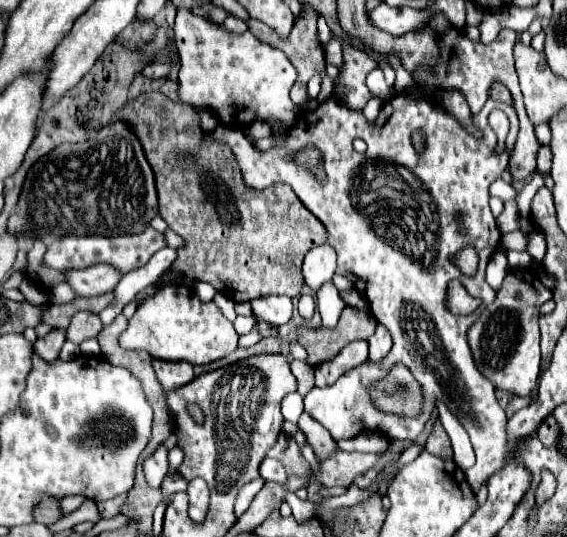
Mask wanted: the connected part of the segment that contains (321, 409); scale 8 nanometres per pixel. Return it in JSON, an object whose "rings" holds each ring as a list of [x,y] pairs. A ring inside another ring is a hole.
{"rings":[[[400,93],[384,103],[376,121],[366,123],[362,111],[352,111],[340,99],[330,97],[316,111],[302,115],[296,127],[282,129],[278,123],[272,123],[276,135],[284,135],[282,147],[258,151],[244,139],[244,145],[238,145],[238,129],[222,129],[220,125],[214,133],[210,133],[210,137],[232,147],[248,187],[264,189],[282,181],[294,189],[306,209],[324,223],[328,243],[338,253],[336,273],[350,279],[356,289],[368,297],[374,317],[392,333],[394,347],[386,359],[380,363],[362,363],[348,375],[342,375],[332,387],[314,387],[304,397],[304,409],[320,421],[320,425],[326,427],[336,441],[352,439],[360,431],[368,429],[380,429],[392,439],[416,441],[428,421],[428,407],[434,407],[436,399],[442,399],[470,435],[476,463],[466,469],[466,479],[477,493],[488,477],[500,471],[502,459],[508,453],[508,419],[494,397],[494,385],[478,371],[466,335],[480,313],[496,297],[496,291],[486,283],[484,275],[486,265],[500,243],[500,231],[488,207],[488,187],[508,167],[510,151],[518,133],[518,119],[512,105],[488,99],[482,111],[474,115],[476,127],[484,131],[484,141],[476,141],[440,105],[428,101],[412,103],[408,95]],[[494,109],[504,111],[510,121],[510,131],[500,151],[498,137],[488,125],[488,115]],[[414,129],[426,131],[426,149],[422,155],[418,155],[410,143]],[[356,137],[364,139],[368,145],[364,155],[352,149],[352,141]],[[307,143],[314,145],[324,157],[324,179],[320,179],[312,169],[298,167],[291,160],[292,155]],[[380,165],[402,167],[406,169],[406,175],[412,177],[402,181],[402,191],[384,187],[380,191],[388,193],[378,193],[378,185],[382,185],[382,181],[376,175],[378,169],[384,169]],[[454,213],[462,213],[462,221],[456,221]],[[466,245],[472,245],[480,257],[476,277],[464,277],[462,271],[450,263],[450,257]],[[452,279],[458,279],[472,297],[482,299],[480,307],[472,315],[456,317],[446,309],[446,287]],[[396,363],[410,369],[426,397],[426,405],[414,419],[384,413],[370,397],[370,383],[382,381]]]}

